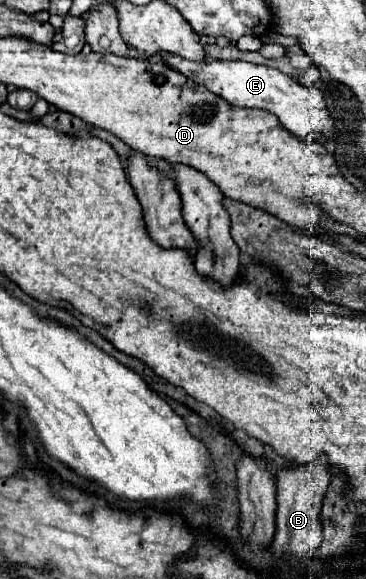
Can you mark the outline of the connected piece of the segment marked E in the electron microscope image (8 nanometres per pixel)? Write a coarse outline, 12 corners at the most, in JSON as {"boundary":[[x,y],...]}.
{"boundary":[[247,61],[163,63],[303,141],[335,137],[317,87]]}

